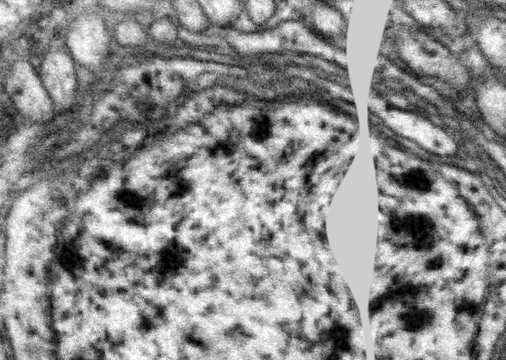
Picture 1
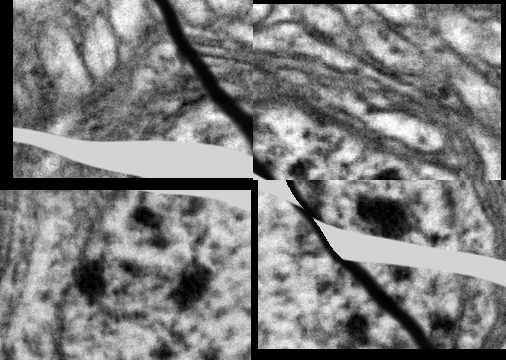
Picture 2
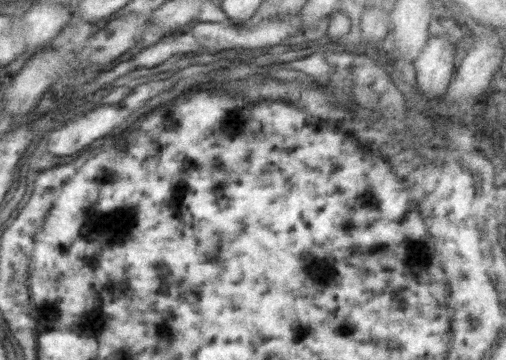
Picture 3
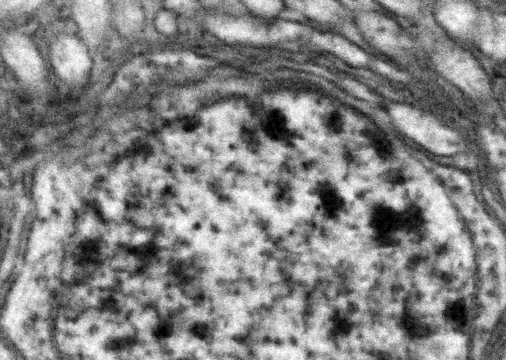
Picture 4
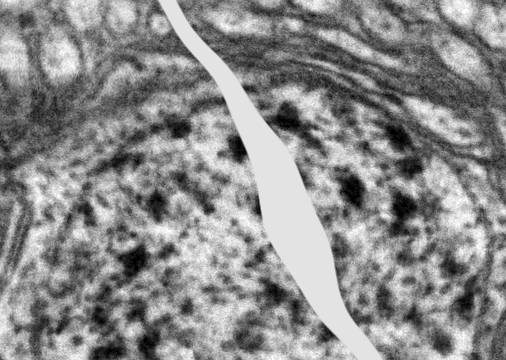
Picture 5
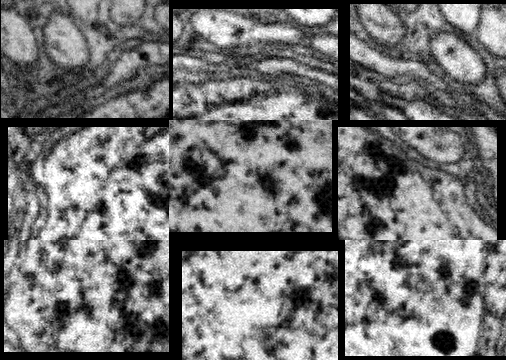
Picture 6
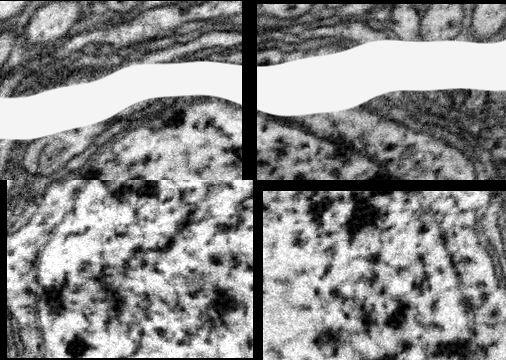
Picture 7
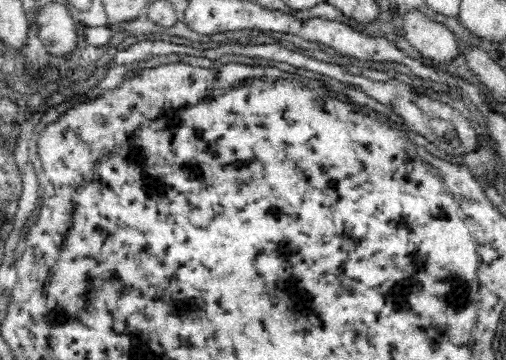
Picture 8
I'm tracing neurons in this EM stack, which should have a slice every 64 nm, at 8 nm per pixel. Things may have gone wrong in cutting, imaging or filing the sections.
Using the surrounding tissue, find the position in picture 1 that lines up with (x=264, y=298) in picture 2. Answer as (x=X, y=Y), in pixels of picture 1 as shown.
(x=238, y=300)

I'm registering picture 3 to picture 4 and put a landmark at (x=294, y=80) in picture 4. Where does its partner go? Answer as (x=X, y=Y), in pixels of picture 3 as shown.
(x=211, y=80)

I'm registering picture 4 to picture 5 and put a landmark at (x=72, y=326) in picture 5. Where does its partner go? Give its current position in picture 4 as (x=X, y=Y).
(x=88, y=315)

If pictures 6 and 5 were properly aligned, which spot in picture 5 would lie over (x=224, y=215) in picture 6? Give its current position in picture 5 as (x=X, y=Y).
(x=215, y=234)

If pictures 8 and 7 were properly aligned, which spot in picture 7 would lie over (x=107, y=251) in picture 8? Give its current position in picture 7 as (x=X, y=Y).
(x=411, y=279)

